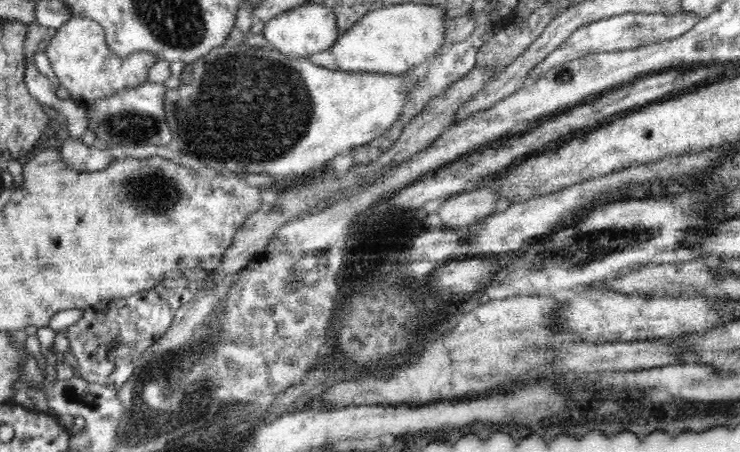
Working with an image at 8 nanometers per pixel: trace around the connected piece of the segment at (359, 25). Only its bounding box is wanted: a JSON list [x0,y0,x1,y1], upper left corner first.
[329,4,446,75]

